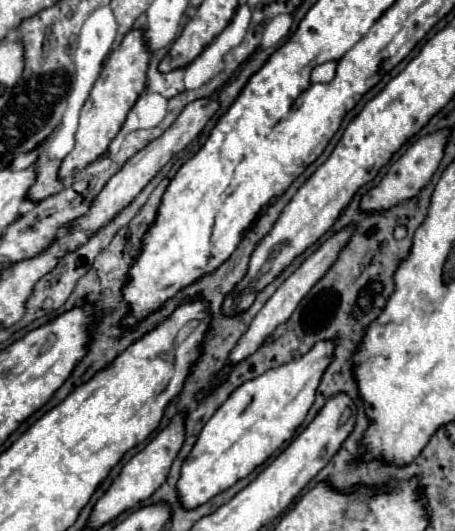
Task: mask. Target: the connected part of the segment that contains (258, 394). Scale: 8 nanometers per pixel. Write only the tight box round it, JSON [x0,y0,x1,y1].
[175,341,333,511]

